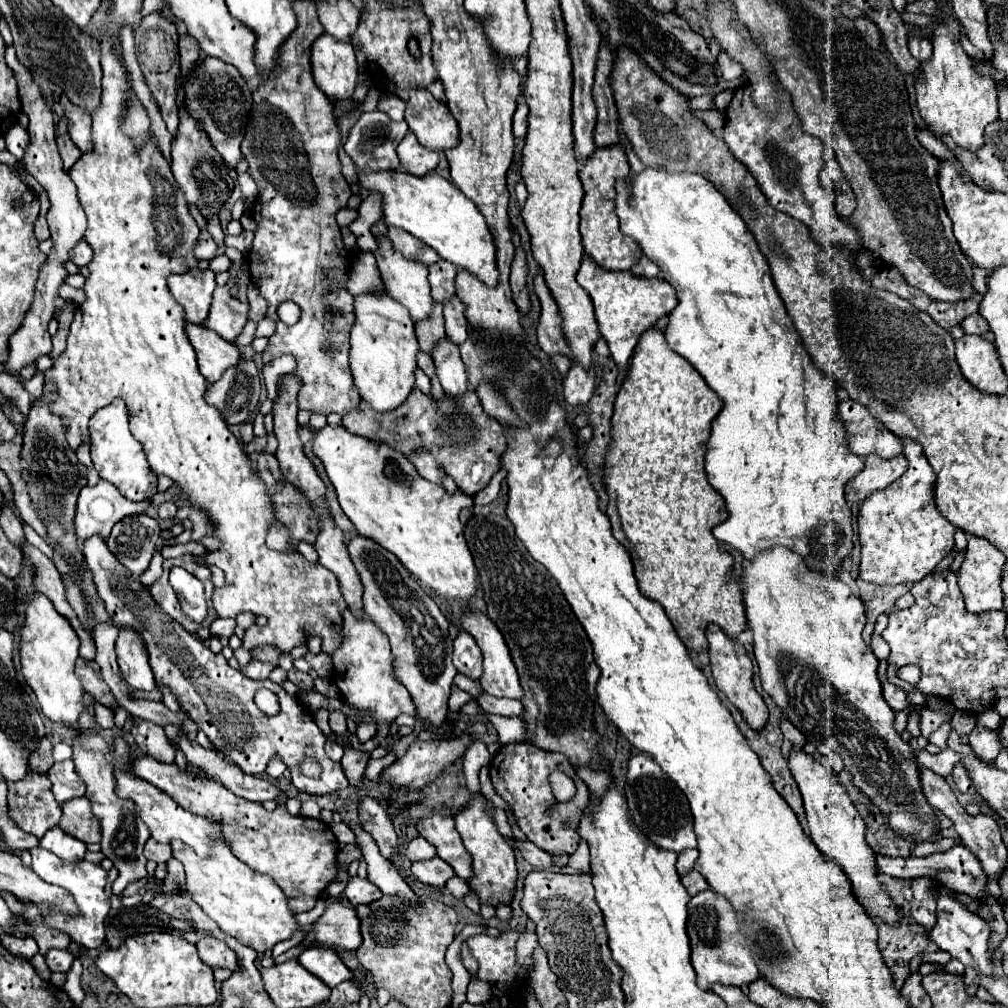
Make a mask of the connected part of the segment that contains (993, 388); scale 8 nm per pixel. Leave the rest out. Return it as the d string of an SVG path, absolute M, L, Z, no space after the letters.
M964 334L956 340L956 362L974 388L990 394L1006 392L1006 376L988 338Z

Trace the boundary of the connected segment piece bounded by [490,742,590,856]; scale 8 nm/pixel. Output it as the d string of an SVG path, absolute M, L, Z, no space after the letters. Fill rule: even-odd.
M524 742L506 744L496 752L496 756L490 762L490 780L496 794L502 796L508 802L508 806L514 810L516 822L530 842L534 842L538 848L542 848L550 856L576 852L580 838L574 826L578 824L578 814L588 806L590 792L588 792L588 786L576 776L572 764L566 760L564 754L538 750L536 746L526 746ZM554 770L564 772L576 784L576 794L568 802L558 802L552 794L548 776Z

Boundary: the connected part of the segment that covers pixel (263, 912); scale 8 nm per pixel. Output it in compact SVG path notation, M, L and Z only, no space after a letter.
M172 842L172 856L184 864L186 888L192 900L224 930L242 944L250 944L256 952L274 948L276 942L292 936L300 926L286 906L286 896L280 886L266 874L260 874L234 858L224 842L212 842L210 856L200 858L184 842Z

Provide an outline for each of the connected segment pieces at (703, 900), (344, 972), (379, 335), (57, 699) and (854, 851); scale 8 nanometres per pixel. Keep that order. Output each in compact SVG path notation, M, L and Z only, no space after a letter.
M704 890L692 896L688 902L686 932L690 938L690 962L696 970L698 986L702 990L710 990L710 984L714 982L726 986L742 986L760 978L746 938L740 934L738 912L734 912L732 904L724 896L712 890Z
M310 946L300 954L300 964L318 976L324 984L330 988L338 986L344 980L352 978L352 972L346 968L346 964L340 960L334 948L324 948L324 946Z
M386 292L354 296L356 322L350 334L350 368L360 398L376 412L398 408L414 388L418 342L408 310Z
M34 592L32 602L26 608L26 618L20 628L20 664L24 682L36 694L42 712L52 720L66 726L78 722L84 710L84 690L74 674L74 662L78 658L80 640L70 622L54 608L52 602L40 592Z
M804 748L790 750L788 768L802 792L812 842L840 864L840 868L848 874L848 878L852 882L854 896L860 900L860 904L872 916L880 916L884 922L890 922L890 924L898 922L898 912L894 910L894 904L880 890L880 876L874 870L874 852L870 850L870 846L864 840L866 824L864 824L862 816L858 814L858 810L854 808L850 796L846 794L846 788L840 784L838 776L830 768L816 762Z

